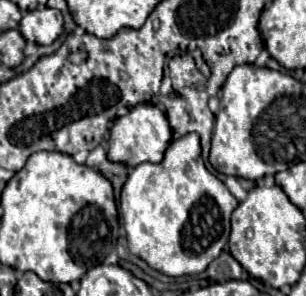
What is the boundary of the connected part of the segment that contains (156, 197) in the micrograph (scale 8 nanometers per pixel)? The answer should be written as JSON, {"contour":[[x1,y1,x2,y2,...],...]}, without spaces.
{"contour":[[196,133,172,141,162,163,134,167,120,197,130,253,170,277,202,273,220,255,228,243,230,213,236,207,238,201,228,187,206,169]]}

